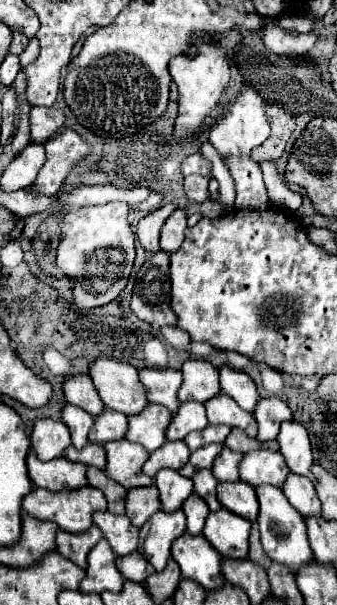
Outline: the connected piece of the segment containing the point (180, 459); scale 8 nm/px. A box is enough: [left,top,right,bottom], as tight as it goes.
[143,441,191,477]

